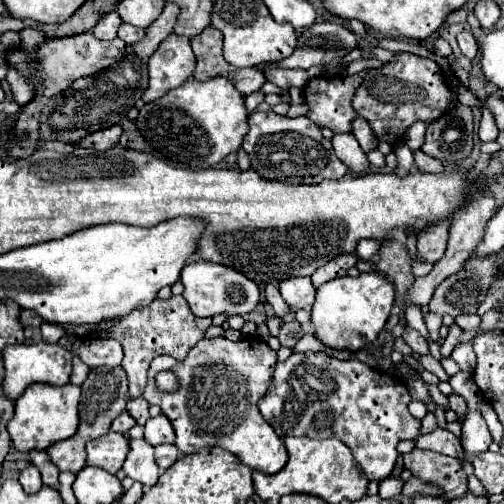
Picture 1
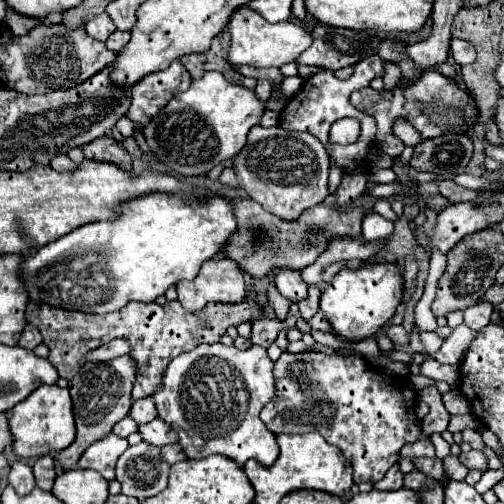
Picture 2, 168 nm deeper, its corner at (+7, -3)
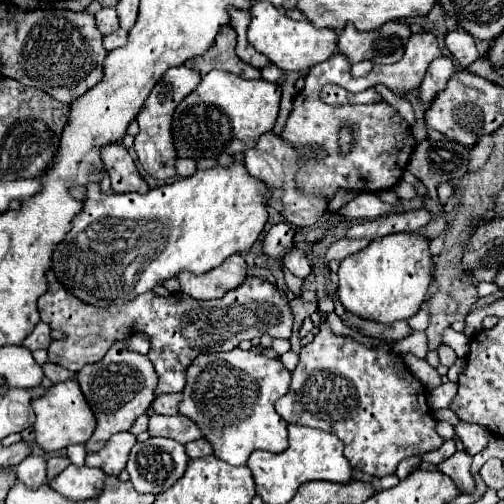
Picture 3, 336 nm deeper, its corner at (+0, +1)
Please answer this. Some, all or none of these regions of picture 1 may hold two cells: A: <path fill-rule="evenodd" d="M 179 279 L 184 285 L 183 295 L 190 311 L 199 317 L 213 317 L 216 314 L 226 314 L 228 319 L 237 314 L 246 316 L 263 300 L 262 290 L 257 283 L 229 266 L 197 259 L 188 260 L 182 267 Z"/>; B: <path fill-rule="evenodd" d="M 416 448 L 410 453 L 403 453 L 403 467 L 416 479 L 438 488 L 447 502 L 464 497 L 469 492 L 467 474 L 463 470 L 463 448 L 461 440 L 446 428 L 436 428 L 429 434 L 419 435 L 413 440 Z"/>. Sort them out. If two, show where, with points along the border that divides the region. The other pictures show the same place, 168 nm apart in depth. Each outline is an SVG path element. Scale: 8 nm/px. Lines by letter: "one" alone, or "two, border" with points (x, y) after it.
A: one
B: two, border (416, 448), (446, 453), (457, 457), (461, 461)

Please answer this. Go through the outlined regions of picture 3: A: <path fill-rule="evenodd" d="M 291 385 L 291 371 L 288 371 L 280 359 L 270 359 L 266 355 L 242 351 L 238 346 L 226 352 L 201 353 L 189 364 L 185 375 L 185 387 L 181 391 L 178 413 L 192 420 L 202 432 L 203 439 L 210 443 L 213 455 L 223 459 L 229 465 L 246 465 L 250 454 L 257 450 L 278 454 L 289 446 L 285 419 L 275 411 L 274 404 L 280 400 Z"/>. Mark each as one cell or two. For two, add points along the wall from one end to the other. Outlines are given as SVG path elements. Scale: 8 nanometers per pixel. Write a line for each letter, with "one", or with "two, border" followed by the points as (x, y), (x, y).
A: one

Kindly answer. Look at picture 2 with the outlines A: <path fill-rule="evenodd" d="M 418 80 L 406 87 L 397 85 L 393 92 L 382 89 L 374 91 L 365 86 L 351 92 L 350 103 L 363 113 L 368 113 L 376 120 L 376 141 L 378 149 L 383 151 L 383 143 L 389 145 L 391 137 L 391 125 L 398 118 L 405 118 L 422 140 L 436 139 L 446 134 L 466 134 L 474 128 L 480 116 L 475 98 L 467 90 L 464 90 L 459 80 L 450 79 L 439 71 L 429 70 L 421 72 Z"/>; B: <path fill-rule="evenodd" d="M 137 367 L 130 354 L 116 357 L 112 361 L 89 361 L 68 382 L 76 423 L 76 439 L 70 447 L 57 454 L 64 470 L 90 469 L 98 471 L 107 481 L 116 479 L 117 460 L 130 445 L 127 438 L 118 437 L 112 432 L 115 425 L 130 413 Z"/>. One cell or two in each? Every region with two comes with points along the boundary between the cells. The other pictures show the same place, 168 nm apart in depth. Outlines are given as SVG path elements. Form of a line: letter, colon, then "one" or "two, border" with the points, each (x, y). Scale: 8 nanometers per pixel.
A: one
B: two, border (111, 433), (95, 440), (80, 455), (76, 462), (78, 467)

